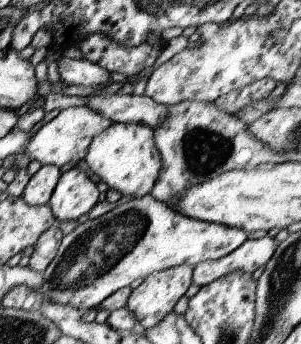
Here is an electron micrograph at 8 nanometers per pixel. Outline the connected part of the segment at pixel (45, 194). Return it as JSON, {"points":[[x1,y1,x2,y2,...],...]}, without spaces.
{"points":[[42,165,41,168,30,177,27,186,23,188,21,198,29,206,47,205,58,180,61,178,61,170,55,165]]}

